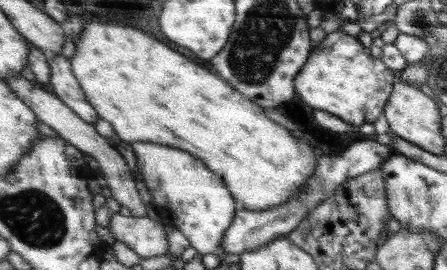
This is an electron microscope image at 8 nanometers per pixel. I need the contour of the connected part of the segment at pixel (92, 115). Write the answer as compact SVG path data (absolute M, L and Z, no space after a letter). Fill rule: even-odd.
M60 52L60 54L49 56L49 61L50 67L52 67L53 91L56 92L68 106L74 108L84 120L88 120L88 123L96 125L98 119L102 117L99 115L96 107L90 103L90 99L86 91L84 91L84 87L82 87L80 80L76 77L72 60Z

